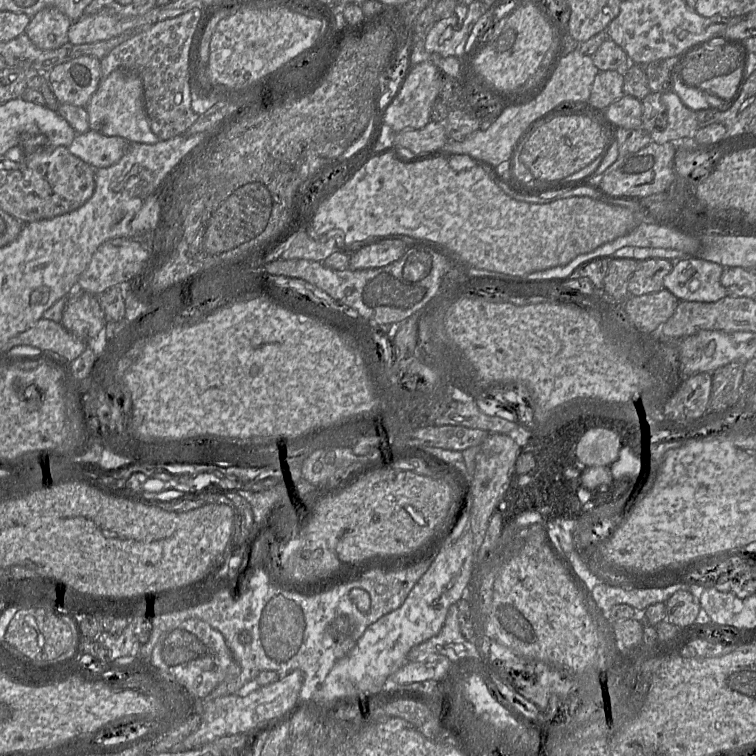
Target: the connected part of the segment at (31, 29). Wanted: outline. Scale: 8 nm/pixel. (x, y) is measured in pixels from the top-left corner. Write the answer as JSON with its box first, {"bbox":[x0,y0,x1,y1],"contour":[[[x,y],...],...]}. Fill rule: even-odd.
{"bbox":[24,8,71,50],"contour":[[[45,8],[30,18],[24,34],[38,48],[52,50],[68,42],[71,21],[56,8]]]}

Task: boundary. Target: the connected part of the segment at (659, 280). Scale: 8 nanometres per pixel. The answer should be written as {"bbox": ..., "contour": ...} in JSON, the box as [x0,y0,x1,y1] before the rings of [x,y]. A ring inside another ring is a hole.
{"bbox":[628,258,674,296],"contour":[[[662,258],[638,261],[638,267],[628,281],[628,292],[633,296],[663,289],[663,279],[674,267],[674,262]]]}

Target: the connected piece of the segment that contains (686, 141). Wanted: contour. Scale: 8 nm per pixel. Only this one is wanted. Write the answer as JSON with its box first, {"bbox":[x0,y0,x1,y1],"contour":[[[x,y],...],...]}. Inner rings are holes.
{"bbox":[650,90,699,146],"contour":[[[672,90],[661,93],[666,106],[666,126],[662,121],[656,123],[656,130],[650,133],[653,142],[664,144],[675,142],[681,145],[694,146],[694,137],[699,129],[696,111],[691,110]]]}

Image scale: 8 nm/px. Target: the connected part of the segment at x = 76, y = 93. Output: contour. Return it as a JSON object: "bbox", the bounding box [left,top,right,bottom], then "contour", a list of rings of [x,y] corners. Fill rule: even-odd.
{"bbox":[47,56,101,107],"contour":[[[80,56],[55,66],[47,79],[60,104],[86,107],[101,81],[100,60]]]}

